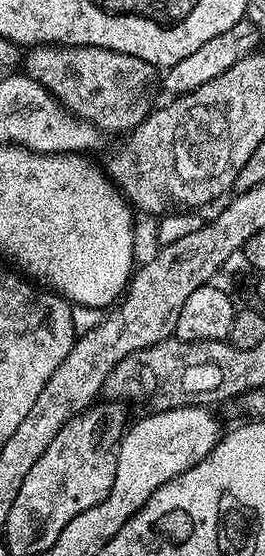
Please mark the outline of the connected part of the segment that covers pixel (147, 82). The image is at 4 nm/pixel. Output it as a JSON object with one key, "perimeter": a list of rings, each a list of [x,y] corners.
{"perimeter":[[[45,44],[35,46],[26,53],[26,75],[32,76],[41,86],[45,86],[62,104],[75,115],[80,116],[85,122],[97,126],[104,134],[132,132],[144,118],[156,107],[155,88],[160,87],[161,76],[154,64],[147,64],[139,56],[130,56],[114,52],[108,48],[94,48],[93,46],[60,46]]]}

